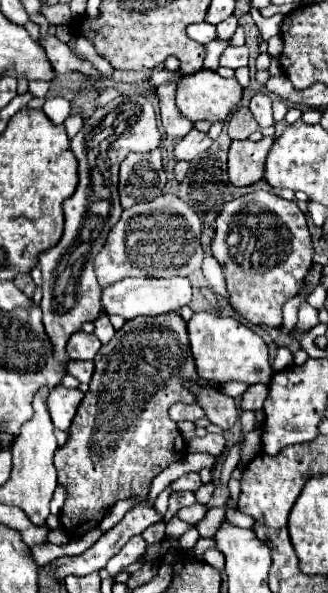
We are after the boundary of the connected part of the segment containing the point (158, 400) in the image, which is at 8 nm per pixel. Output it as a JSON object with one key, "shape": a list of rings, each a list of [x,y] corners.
{"shape":[[[178,313],[126,321],[124,327],[118,329],[110,339],[110,343],[100,347],[94,363],[96,371],[90,381],[90,391],[84,395],[78,407],[66,445],[58,447],[54,455],[58,481],[68,491],[68,499],[64,501],[60,513],[60,523],[64,531],[76,539],[98,527],[100,519],[116,501],[130,497],[144,501],[148,497],[152,479],[164,471],[164,467],[184,457],[186,443],[178,431],[178,425],[170,419],[168,409],[174,403],[196,403],[194,395],[180,385],[180,377],[200,381],[188,345],[186,323]]]}

